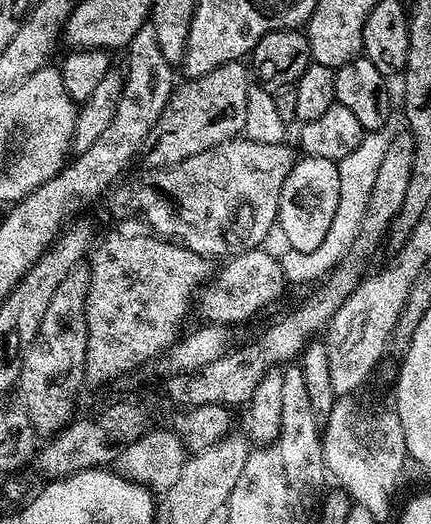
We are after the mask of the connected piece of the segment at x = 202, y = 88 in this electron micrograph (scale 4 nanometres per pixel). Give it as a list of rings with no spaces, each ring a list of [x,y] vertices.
[[[243,62],[222,64],[204,76],[193,77],[183,83],[185,85],[181,89],[179,86],[173,92],[162,115],[152,126],[154,140],[147,146],[148,165],[152,169],[171,170],[191,156],[213,149],[244,132],[250,71]]]

